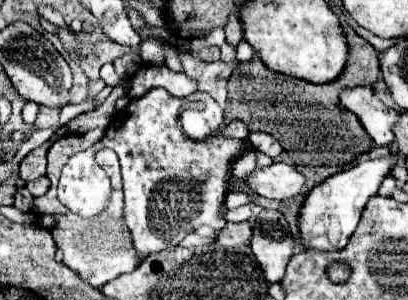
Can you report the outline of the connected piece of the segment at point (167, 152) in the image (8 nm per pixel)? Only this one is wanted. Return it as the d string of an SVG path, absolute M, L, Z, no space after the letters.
M157 87L145 93L139 99L131 99L129 105L115 115L111 125L107 127L105 139L97 143L99 149L113 149L121 161L123 175L123 193L125 193L125 223L133 233L135 249L147 257L157 253L169 245L179 243L179 239L201 225L211 225L215 229L225 227L223 203L229 191L231 167L237 157L245 151L245 143L239 139L229 139L223 135L207 137L207 139L191 139L179 127L179 111L189 99L177 99L169 95L165 89Z

